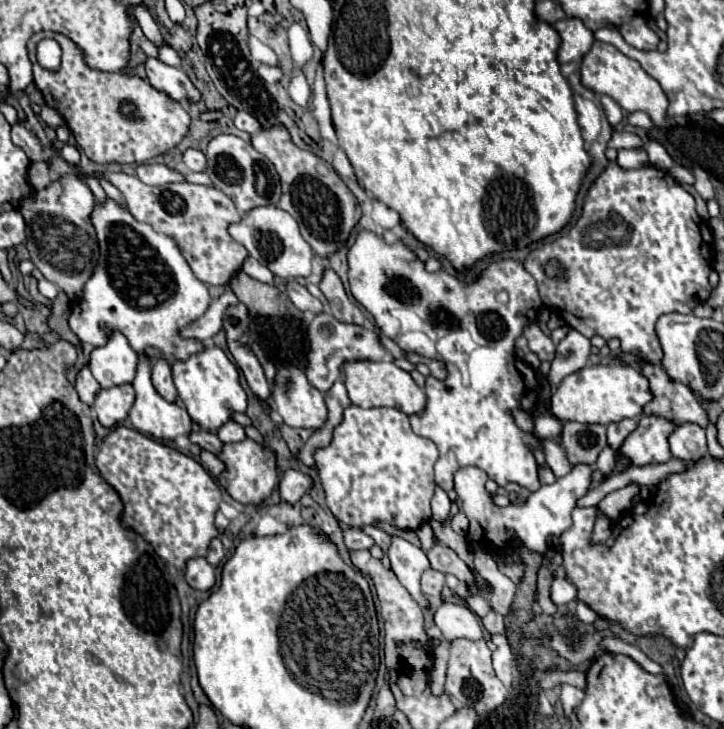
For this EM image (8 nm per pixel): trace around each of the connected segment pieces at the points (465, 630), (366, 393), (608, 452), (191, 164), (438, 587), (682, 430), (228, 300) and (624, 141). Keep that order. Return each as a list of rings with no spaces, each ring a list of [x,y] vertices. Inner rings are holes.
[[[442,603],[440,609],[434,613],[434,623],[442,631],[444,639],[482,639],[480,617],[464,605]]]
[[[346,361],[342,365],[342,373],[348,397],[358,407],[396,407],[406,415],[414,415],[420,413],[426,405],[424,391],[414,383],[408,371],[396,367],[392,361]]]
[[[606,445],[606,447],[602,449],[596,465],[598,465],[598,469],[600,469],[604,475],[610,475],[610,473],[614,471],[614,467],[616,467],[616,451],[614,451],[610,445]]]
[[[188,147],[182,153],[182,161],[192,171],[204,171],[206,169],[206,157],[204,157],[204,153],[198,151],[198,149],[194,149],[194,147]]]
[[[428,569],[428,571],[422,575],[422,591],[424,591],[426,595],[436,595],[436,597],[440,597],[440,591],[442,591],[444,585],[446,585],[446,577],[444,577],[440,571]]]
[[[692,423],[678,425],[672,431],[668,443],[670,443],[670,451],[676,459],[698,461],[700,457],[704,457],[708,453],[704,429],[698,425],[692,425]]]
[[[226,291],[218,301],[214,301],[208,307],[208,311],[200,319],[190,323],[190,327],[182,327],[178,335],[182,335],[184,339],[198,339],[202,343],[208,343],[222,329],[222,317],[228,305],[236,305],[236,303],[238,303],[236,295],[232,291]]]
[[[614,131],[608,141],[608,147],[614,147],[614,149],[632,149],[632,147],[640,147],[640,145],[642,145],[640,137],[634,133],[626,133],[626,131]]]

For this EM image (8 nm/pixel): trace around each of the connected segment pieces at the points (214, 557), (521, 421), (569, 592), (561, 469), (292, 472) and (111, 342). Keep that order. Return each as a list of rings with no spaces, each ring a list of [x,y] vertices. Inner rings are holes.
[[[214,539],[214,541],[210,543],[206,561],[208,561],[210,565],[218,565],[222,559],[224,559],[224,547],[222,547],[222,541],[220,541],[220,539]]]
[[[510,411],[510,415],[514,417],[514,421],[516,421],[516,425],[520,427],[520,429],[524,429],[526,433],[530,433],[532,429],[534,429],[534,423],[532,423],[532,417],[526,413],[526,411]]]
[[[556,577],[552,581],[552,589],[550,589],[550,597],[556,605],[566,605],[570,601],[576,599],[576,587],[568,581],[568,579],[562,579],[562,577]]]
[[[538,439],[540,445],[542,445],[542,451],[544,451],[544,457],[546,457],[546,463],[550,465],[550,469],[554,471],[556,477],[562,477],[562,473],[570,471],[572,465],[568,463],[564,451],[558,447],[558,443],[550,441],[550,439]]]
[[[286,469],[278,481],[278,493],[288,503],[296,503],[308,491],[308,487],[310,479],[296,469]]]
[[[108,331],[108,341],[102,347],[94,347],[90,353],[90,371],[100,387],[114,387],[132,383],[136,373],[138,353],[128,345],[128,339],[120,331]]]

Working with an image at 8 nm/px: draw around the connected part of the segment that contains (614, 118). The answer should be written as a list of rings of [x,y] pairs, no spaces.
[[[602,95],[600,101],[602,101],[602,107],[604,107],[604,111],[606,111],[606,117],[608,117],[610,125],[612,125],[612,127],[618,125],[618,123],[622,121],[622,109],[620,109],[620,105],[618,105],[614,99],[606,97],[606,95]]]

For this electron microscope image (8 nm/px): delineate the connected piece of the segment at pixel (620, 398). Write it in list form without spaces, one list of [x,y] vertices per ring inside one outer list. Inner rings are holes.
[[[588,365],[562,379],[556,393],[550,399],[550,411],[560,421],[600,423],[608,425],[626,417],[642,415],[642,407],[652,399],[648,379],[630,365]]]

